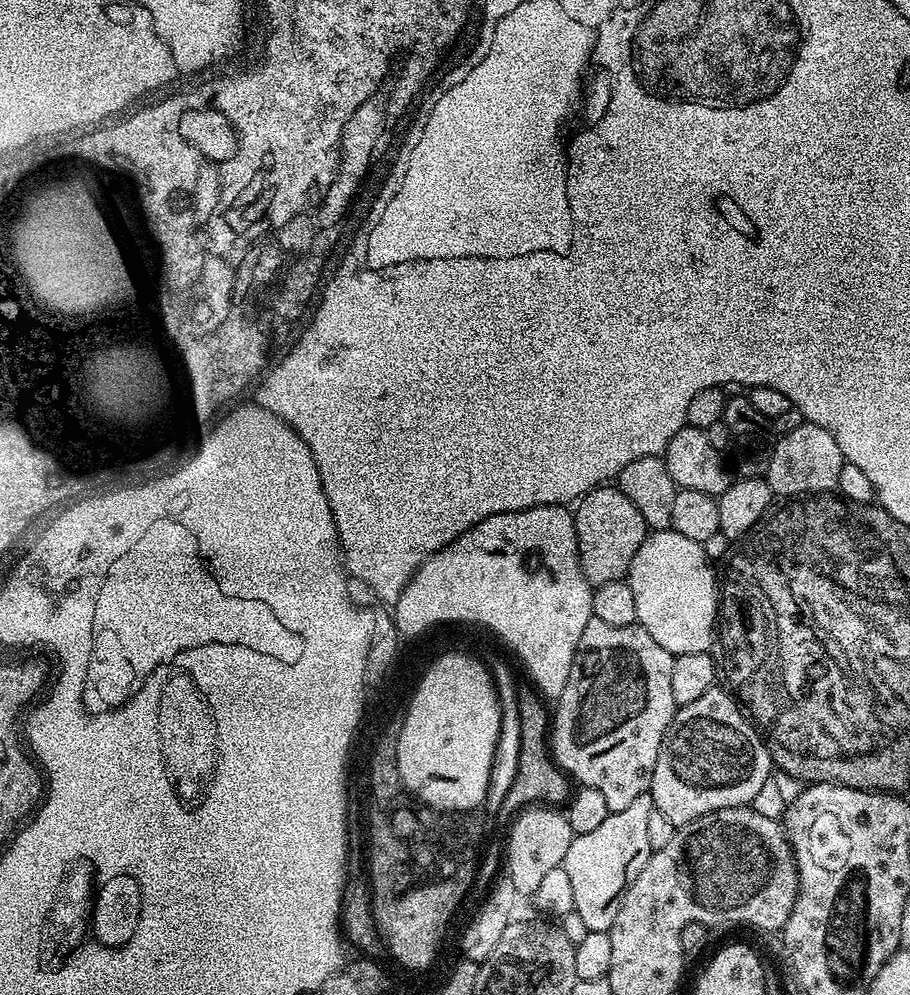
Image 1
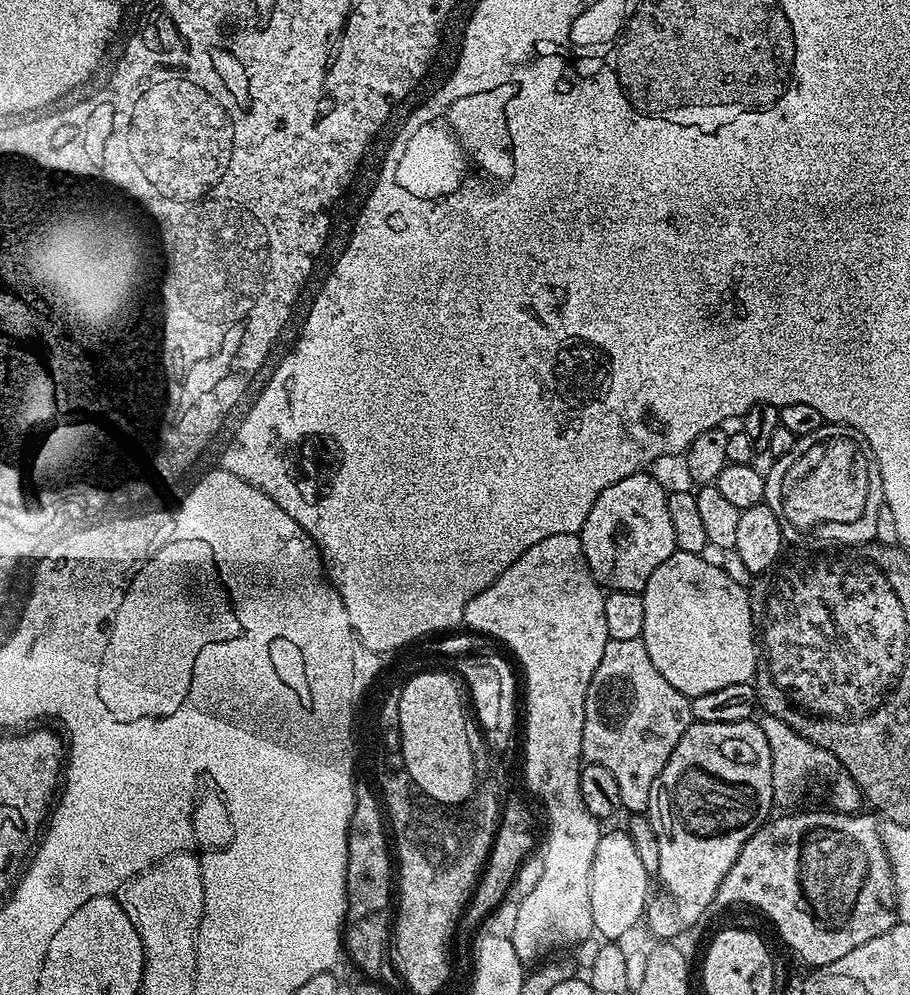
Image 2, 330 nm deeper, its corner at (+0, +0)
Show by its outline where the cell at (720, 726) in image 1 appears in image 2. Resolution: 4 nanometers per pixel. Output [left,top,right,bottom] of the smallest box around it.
[646,719,774,942]

